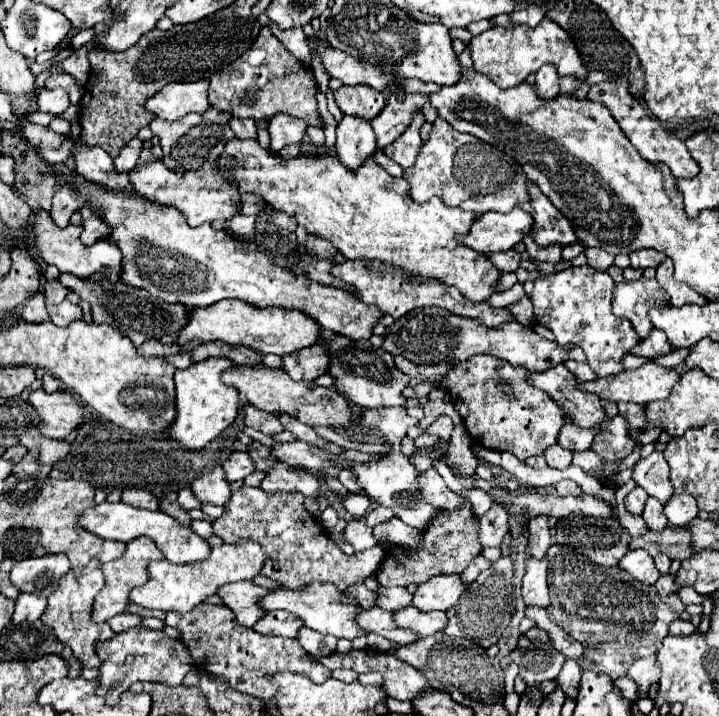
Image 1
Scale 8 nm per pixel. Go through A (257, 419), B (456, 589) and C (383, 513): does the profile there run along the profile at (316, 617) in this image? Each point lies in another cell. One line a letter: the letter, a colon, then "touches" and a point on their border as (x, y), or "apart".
A: apart
B: apart
C: apart

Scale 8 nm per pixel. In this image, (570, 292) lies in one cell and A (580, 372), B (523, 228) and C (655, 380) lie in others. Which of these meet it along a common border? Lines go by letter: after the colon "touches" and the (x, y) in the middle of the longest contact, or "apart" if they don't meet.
A: touches (592, 369)
B: apart
C: touches (611, 374)

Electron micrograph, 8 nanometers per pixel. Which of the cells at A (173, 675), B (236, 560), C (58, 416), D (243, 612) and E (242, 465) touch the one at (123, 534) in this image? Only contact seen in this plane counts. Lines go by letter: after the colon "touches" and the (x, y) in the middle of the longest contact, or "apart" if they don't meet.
A: apart
B: touches (187, 562)
C: apart
D: apart
E: apart

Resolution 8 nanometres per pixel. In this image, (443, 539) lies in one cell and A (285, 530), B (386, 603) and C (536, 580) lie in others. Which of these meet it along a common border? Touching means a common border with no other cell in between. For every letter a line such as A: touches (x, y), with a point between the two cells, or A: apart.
A: touches (380, 563)
B: touches (395, 586)
C: apart

